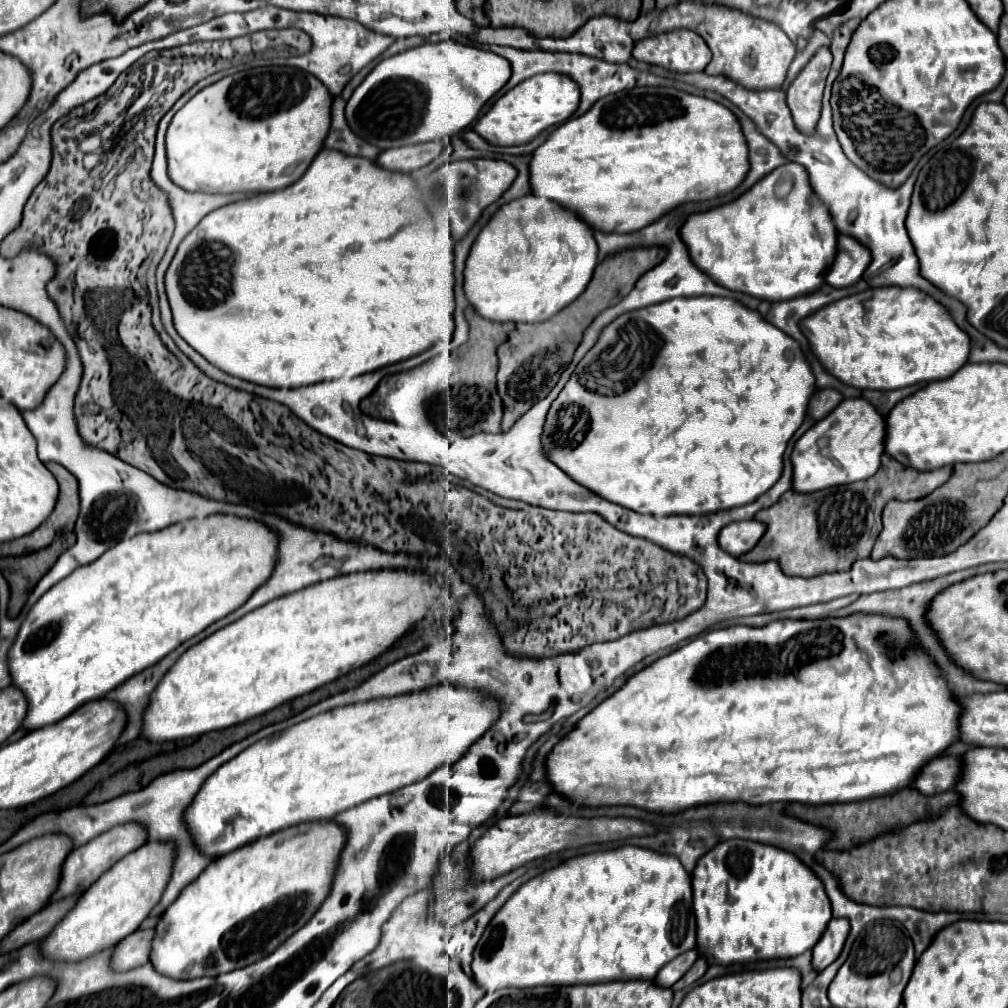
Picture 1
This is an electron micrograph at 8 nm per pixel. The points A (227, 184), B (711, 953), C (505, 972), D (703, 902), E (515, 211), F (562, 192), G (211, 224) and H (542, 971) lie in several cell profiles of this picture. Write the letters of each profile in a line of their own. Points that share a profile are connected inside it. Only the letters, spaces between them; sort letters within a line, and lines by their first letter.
A
B D
C H
E
F
G

